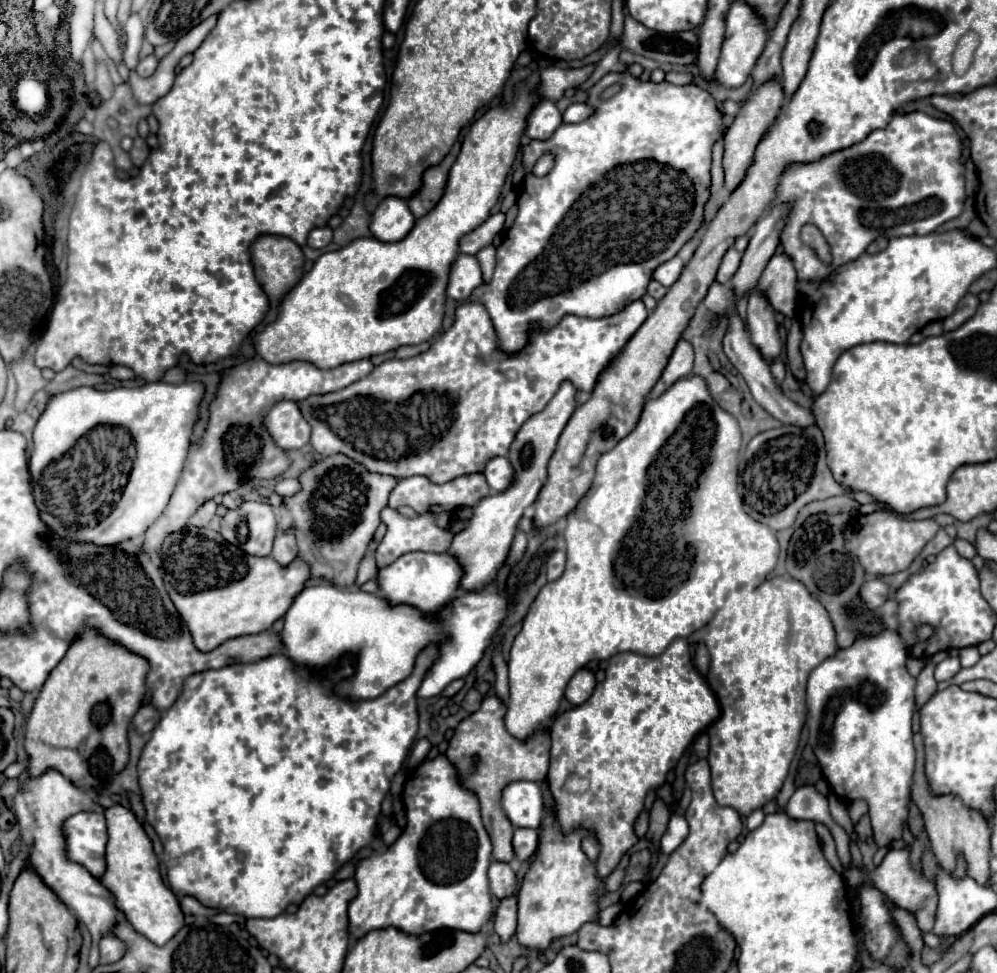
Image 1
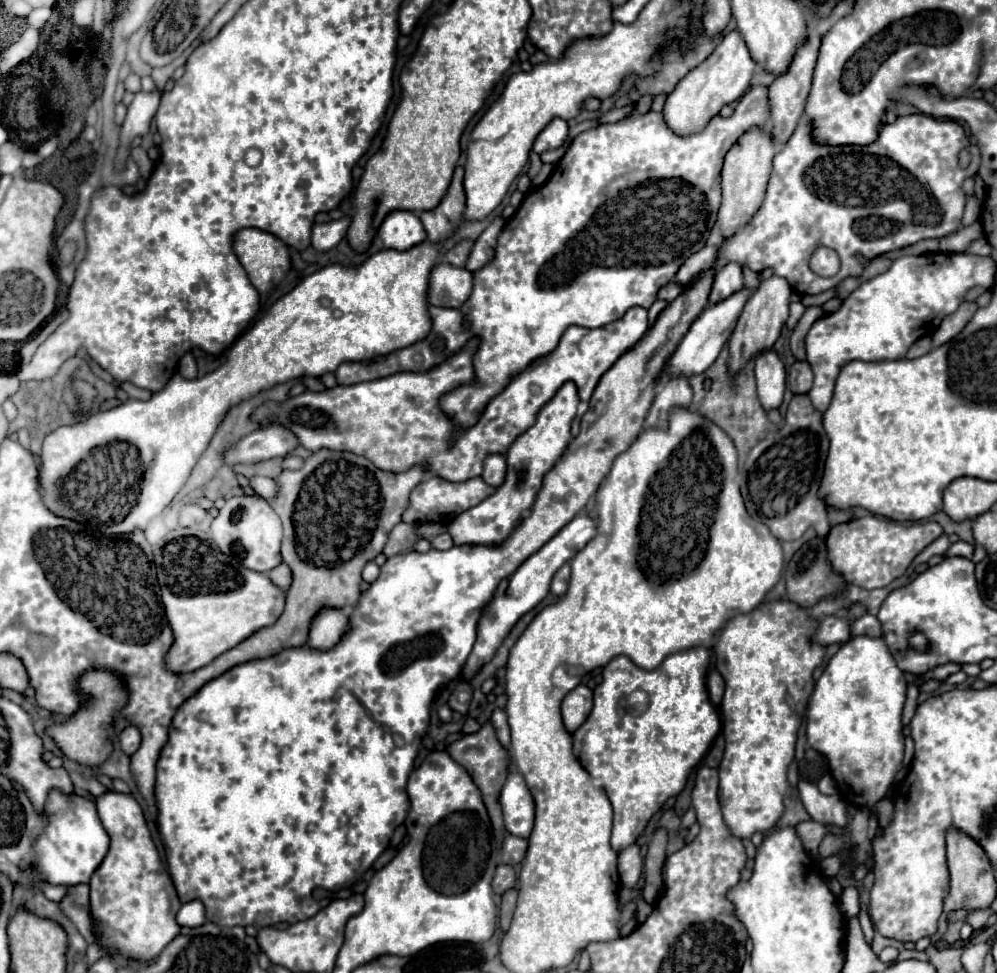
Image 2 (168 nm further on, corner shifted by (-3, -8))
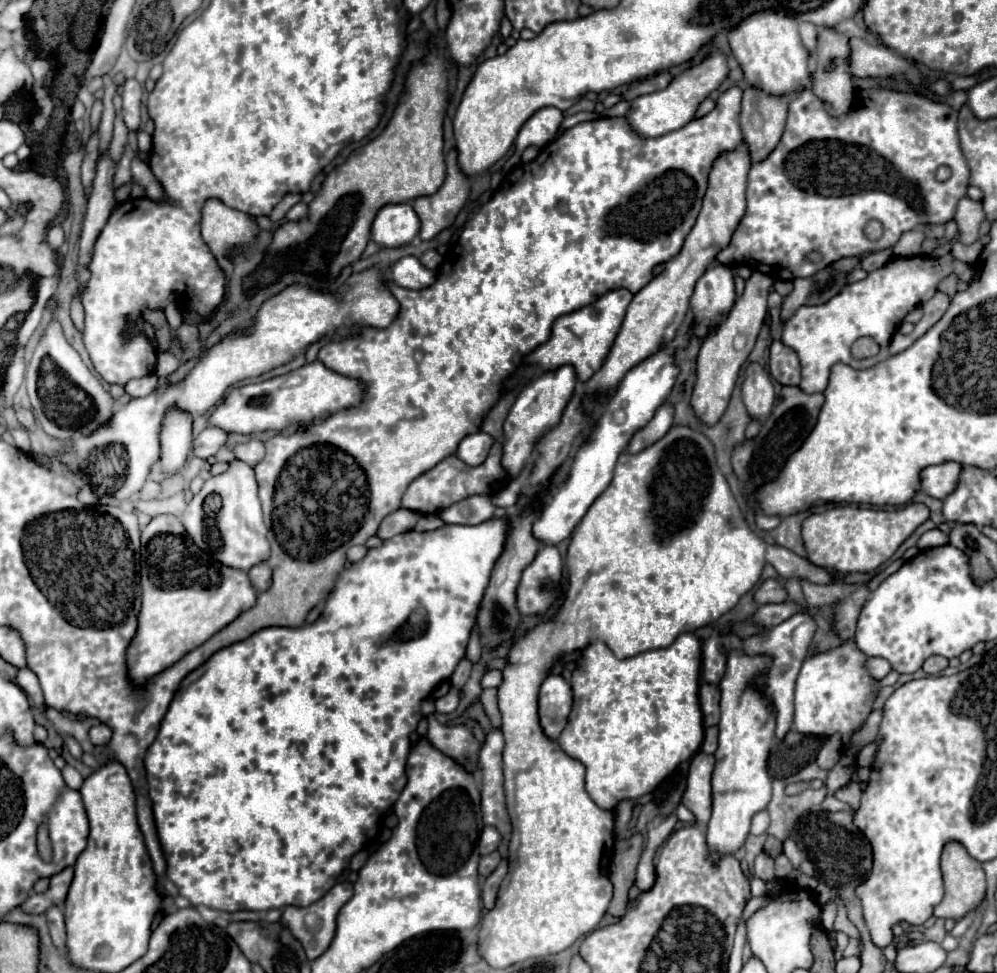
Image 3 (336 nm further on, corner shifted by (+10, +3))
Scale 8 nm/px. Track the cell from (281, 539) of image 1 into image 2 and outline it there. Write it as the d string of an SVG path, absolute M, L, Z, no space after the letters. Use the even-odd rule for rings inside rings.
M281 563L281 565L277 565L275 569L271 569L271 571L267 573L267 577L269 577L277 587L281 587L283 591L287 591L289 585L291 585L291 569L289 569L287 563Z

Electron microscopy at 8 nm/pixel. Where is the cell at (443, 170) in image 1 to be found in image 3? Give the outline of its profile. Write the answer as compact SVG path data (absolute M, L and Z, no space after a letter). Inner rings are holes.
M450 150L446 156L446 180L432 196L414 200L414 210L420 216L420 238L432 240L444 228L452 226L456 214L470 196L470 178L458 166L458 152Z

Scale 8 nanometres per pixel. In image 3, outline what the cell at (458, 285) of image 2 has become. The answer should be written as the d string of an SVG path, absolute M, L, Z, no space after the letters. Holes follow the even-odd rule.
M406 256L406 258L396 260L392 264L392 268L390 268L390 274L392 274L392 280L398 286L412 288L412 290L420 290L420 288L432 286L434 280L436 280L436 272L424 268L420 264L420 260L414 258L414 256Z

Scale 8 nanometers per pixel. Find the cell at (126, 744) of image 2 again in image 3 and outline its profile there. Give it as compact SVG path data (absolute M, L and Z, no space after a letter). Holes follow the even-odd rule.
M98 724L98 726L90 728L88 736L90 736L92 744L96 744L96 746L98 746L98 744L108 744L108 740L110 740L110 736L112 736L112 730L110 730L106 724Z

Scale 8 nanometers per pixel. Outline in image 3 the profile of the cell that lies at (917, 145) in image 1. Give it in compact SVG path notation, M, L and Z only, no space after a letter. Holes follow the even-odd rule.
M810 88L802 90L800 94L796 94L790 102L788 102L788 120L786 120L786 128L784 128L784 134L778 142L778 146L774 148L774 152L754 164L750 168L750 174L748 174L748 188L746 188L746 200L748 200L748 208L746 208L746 214L744 218L740 220L734 236L732 236L732 242L728 248L724 248L720 254L718 254L718 262L720 264L744 264L744 266L750 266L752 270L756 272L764 272L768 274L770 278L774 280L794 280L794 278L808 278L808 276L814 276L818 270L822 270L824 266L840 260L840 258L846 258L846 256L856 256L856 258L862 258L866 256L868 252L872 250L884 250L884 248L890 248L898 242L898 238L916 228L916 226L922 226L922 224L946 224L948 220L954 218L954 212L956 212L956 206L958 202L966 196L966 188L968 188L968 164L966 164L966 158L960 150L960 142L958 142L958 112L952 110L948 104L944 102L936 102L936 100L930 100L928 96L922 96L918 92L896 92L896 90L888 90L888 88L870 88L870 90L858 90L856 94L856 104L852 108L850 114L830 114L828 110L828 104L824 104ZM940 166L948 166L952 170L950 178L944 180L944 182L938 182L936 180L936 170ZM870 220L880 220L882 226L884 226L884 236L876 242L870 242L866 236L864 236L864 226L870 222ZM810 252L818 252L822 258L820 262L810 262L808 260L808 254Z

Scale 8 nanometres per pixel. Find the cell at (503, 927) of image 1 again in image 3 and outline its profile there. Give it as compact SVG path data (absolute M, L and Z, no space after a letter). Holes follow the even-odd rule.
M502 858L502 862L498 864L498 868L486 878L484 882L484 888L482 888L482 904L486 910L490 910L494 906L494 900L496 900L496 892L498 892L498 886L502 882L502 878L506 876L506 870L508 870L508 860Z

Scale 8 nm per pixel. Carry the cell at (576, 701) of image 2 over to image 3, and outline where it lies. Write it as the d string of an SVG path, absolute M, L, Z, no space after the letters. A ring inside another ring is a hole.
M548 676L538 692L538 718L548 738L558 738L572 708L572 688L562 676Z

